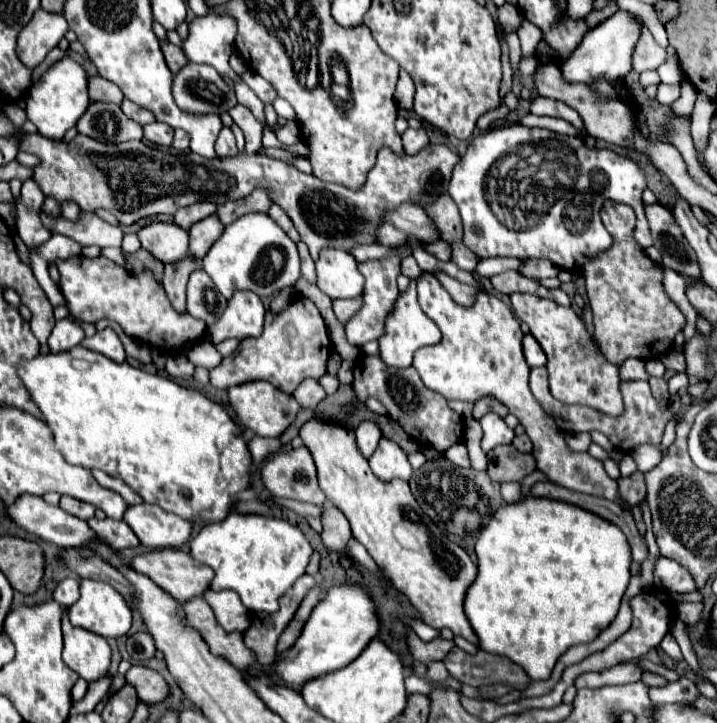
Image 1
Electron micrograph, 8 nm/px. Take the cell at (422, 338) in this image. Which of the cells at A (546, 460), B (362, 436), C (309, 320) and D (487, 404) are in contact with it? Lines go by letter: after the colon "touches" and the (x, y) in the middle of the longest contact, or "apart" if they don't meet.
A: touches (430, 319)
B: apart
C: apart
D: apart

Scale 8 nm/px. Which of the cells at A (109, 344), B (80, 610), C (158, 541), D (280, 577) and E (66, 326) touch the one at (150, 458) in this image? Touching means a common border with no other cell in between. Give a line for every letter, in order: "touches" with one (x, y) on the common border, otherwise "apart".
A: touches (101, 353)
B: apart
C: touches (167, 511)
D: touches (221, 520)
E: touches (66, 350)

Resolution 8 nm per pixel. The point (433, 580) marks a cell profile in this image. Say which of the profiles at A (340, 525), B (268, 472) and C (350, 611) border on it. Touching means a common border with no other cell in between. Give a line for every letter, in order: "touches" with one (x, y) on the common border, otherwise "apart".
A: touches (346, 519)
B: touches (316, 470)
C: apart

